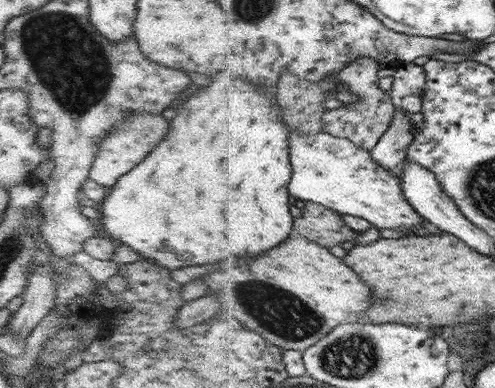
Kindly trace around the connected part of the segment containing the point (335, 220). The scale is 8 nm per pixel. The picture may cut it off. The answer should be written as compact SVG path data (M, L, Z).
M311 202L307 204L303 217L296 218L297 235L303 235L325 247L350 245L357 242L360 232L348 226L344 214L329 209L326 205Z

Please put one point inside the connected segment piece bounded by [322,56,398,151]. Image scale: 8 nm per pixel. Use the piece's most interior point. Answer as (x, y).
(366, 122)

